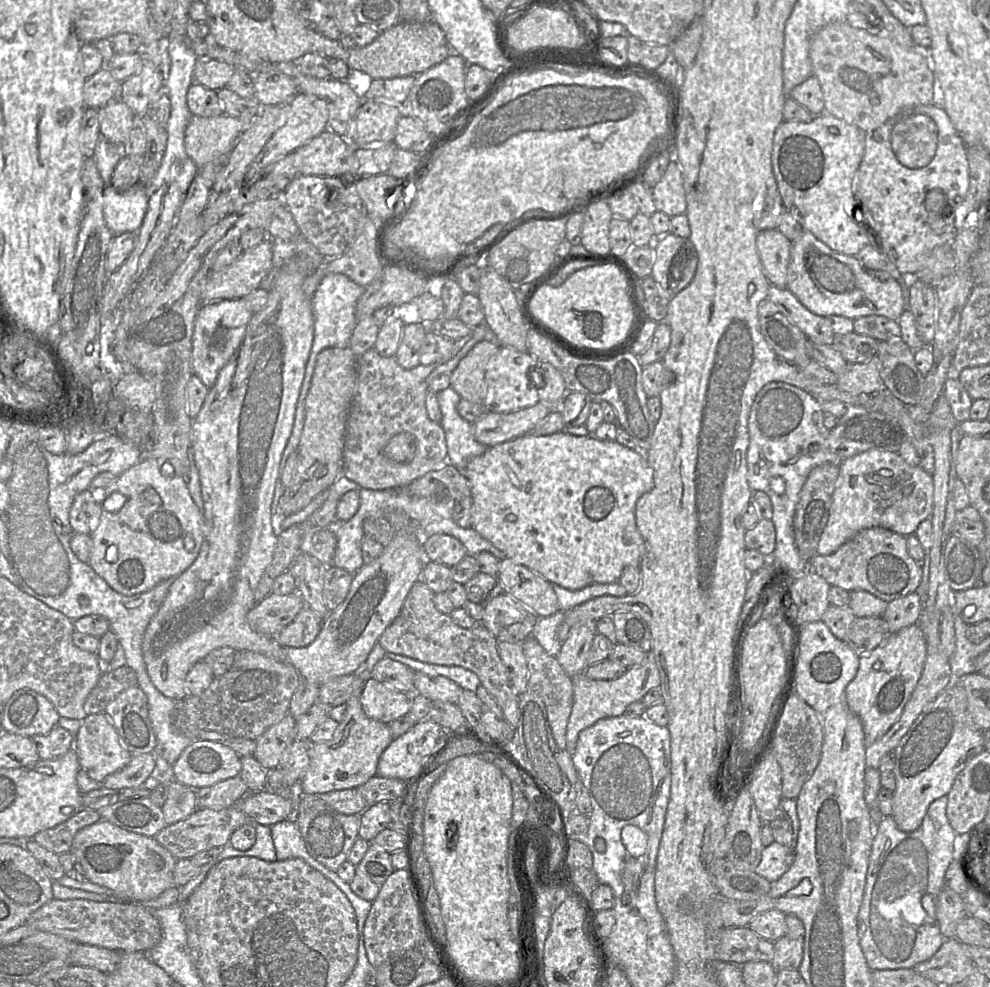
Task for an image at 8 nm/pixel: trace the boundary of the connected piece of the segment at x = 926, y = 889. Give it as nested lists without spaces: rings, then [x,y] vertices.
[[[947,795],[933,801],[916,830],[900,830],[893,817],[883,817],[877,828],[869,858],[863,901],[857,917],[860,946],[869,968],[874,970],[912,969],[931,959],[945,941],[936,916],[937,898],[945,885],[945,873],[956,860],[956,832],[947,817]]]

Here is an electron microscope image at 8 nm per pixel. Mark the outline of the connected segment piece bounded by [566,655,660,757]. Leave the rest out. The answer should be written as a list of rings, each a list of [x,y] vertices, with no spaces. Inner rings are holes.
[[[651,655],[639,665],[627,669],[619,678],[614,680],[592,680],[584,673],[577,674],[572,678],[573,705],[566,728],[566,745],[571,754],[575,749],[579,733],[595,724],[597,721],[618,717],[625,714],[626,708],[633,702],[641,701],[644,695],[652,688],[659,687],[660,676]]]

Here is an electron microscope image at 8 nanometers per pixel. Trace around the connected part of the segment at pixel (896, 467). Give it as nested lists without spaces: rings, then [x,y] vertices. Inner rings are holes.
[[[870,449],[845,459],[832,496],[827,524],[817,546],[817,553],[829,555],[866,528],[881,527],[903,535],[915,535],[919,524],[933,512],[934,481],[923,468],[907,464],[897,452]]]

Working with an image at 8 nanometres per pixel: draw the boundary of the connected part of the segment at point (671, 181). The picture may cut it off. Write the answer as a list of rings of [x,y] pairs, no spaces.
[[[675,159],[670,161],[661,180],[651,190],[657,211],[669,217],[686,212],[683,173]]]

